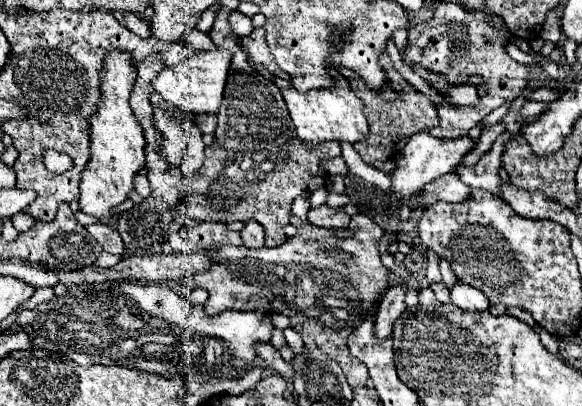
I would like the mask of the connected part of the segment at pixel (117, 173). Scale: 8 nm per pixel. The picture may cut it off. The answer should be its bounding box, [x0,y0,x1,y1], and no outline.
[80,50,146,226]

